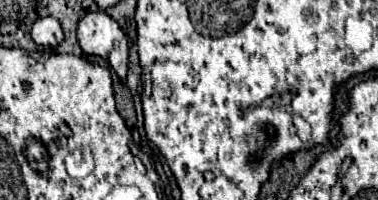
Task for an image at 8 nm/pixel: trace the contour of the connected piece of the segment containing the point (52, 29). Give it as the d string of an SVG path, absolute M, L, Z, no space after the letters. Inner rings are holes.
M41 17L33 23L31 37L41 47L57 47L63 41L63 31L55 17Z

